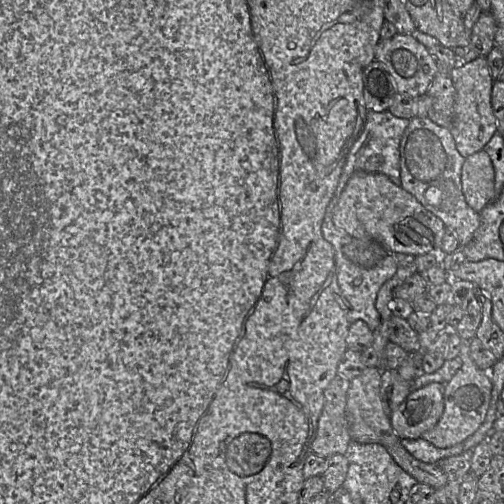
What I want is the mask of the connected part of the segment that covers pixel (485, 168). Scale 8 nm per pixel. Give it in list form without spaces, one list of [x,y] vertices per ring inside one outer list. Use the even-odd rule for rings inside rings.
[[[485,150],[465,158],[461,169],[461,186],[467,204],[477,212],[495,201],[495,170]]]

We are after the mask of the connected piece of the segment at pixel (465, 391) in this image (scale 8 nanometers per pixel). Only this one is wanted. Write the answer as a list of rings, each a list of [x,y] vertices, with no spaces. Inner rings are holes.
[[[463,341],[459,358],[462,360],[461,368],[452,379],[444,385],[444,410],[437,424],[422,434],[427,442],[437,448],[455,446],[473,435],[484,422],[490,406],[492,395],[492,380],[489,371],[477,367],[470,355],[470,342]]]

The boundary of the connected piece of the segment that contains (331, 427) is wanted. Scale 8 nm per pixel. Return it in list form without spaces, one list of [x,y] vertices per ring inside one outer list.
[[[337,374],[324,391],[325,402],[311,444],[311,452],[320,457],[344,455],[351,441],[346,419],[349,387],[350,381]]]

